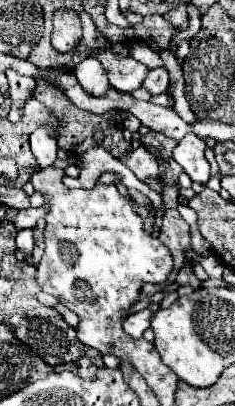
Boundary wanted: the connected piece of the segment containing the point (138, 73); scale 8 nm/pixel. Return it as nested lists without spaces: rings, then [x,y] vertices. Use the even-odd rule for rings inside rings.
[[[105,51],[105,53],[99,53],[97,59],[105,67],[111,87],[115,87],[117,91],[131,93],[135,89],[139,89],[143,79],[147,77],[147,67],[143,63],[135,61],[131,57],[131,53],[127,57],[123,57],[119,53]]]

